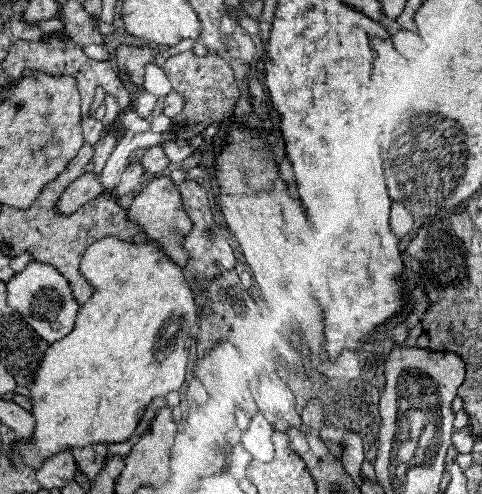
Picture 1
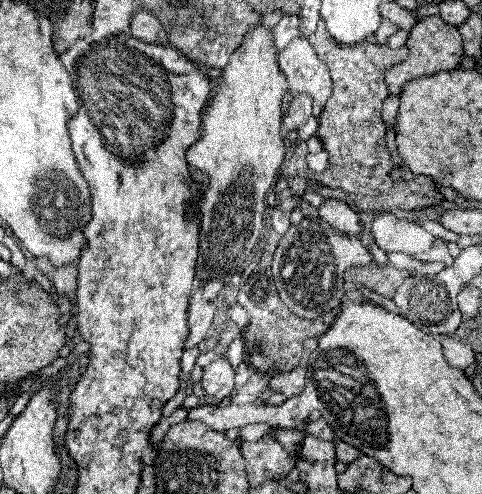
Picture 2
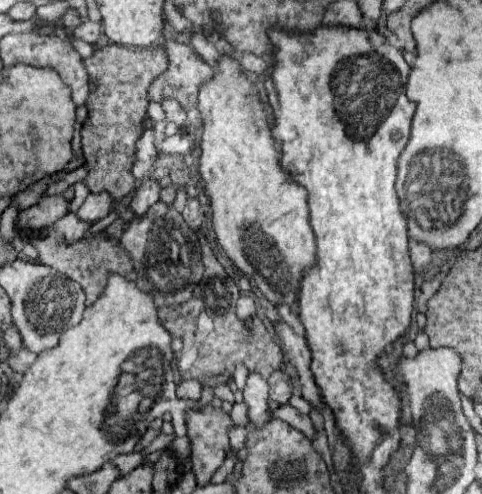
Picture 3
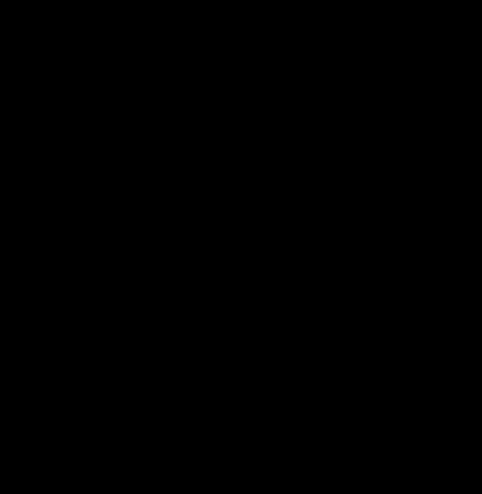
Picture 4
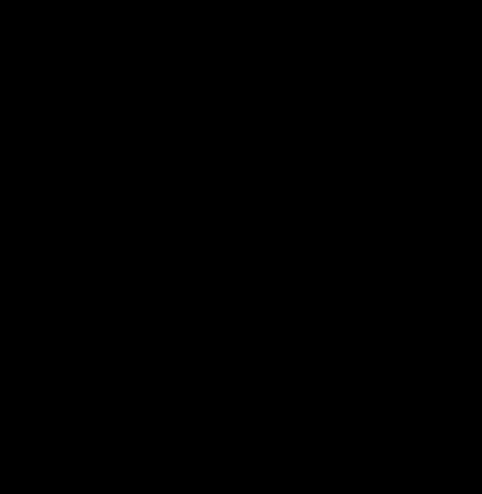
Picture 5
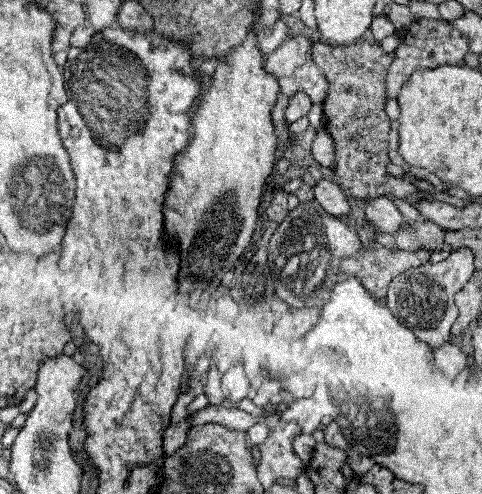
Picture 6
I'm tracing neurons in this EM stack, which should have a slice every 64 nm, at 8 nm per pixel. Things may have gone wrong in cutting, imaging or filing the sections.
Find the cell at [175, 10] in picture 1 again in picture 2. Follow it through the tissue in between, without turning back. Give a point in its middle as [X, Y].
[350, 7]

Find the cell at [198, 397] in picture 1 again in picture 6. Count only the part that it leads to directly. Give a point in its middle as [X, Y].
[301, 386]

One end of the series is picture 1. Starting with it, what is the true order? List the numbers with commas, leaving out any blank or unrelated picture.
1, 3, 6, 2

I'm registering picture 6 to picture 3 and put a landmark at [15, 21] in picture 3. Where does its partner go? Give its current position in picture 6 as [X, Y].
[457, 18]

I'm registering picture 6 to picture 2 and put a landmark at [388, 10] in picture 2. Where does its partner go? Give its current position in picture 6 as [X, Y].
[385, 7]

